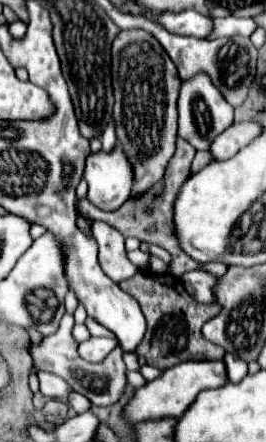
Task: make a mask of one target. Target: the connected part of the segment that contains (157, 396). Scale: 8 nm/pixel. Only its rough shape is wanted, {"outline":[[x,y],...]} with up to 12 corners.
{"outline":[[224,360],[182,362],[136,390],[124,418],[180,418],[228,382]]}

